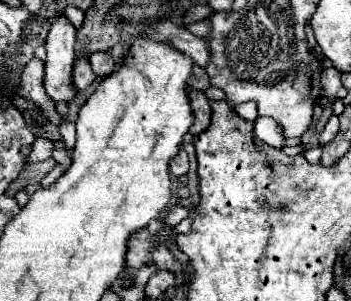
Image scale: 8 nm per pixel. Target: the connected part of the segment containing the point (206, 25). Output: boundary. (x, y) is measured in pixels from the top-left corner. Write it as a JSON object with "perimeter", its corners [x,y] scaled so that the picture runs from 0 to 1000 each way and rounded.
{"perimeter":[[[584,60],[575,70],[541,80],[530,93],[553,116],[584,123],[601,96],[598,60]]]}

